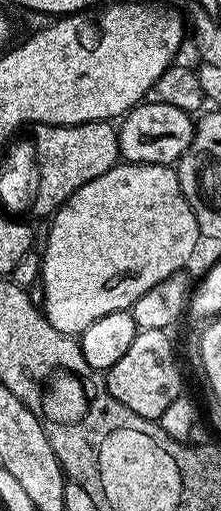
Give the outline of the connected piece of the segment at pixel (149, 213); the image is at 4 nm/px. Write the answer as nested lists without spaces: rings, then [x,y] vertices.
[[[120,162],[115,167],[110,168],[101,178],[93,178],[85,186],[81,186],[67,199],[58,212],[50,217],[51,229],[47,232],[47,249],[41,252],[41,289],[43,288],[43,300],[41,299],[41,311],[53,326],[53,330],[60,332],[62,336],[78,337],[97,318],[105,318],[105,314],[114,312],[125,312],[132,304],[145,294],[145,290],[153,290],[165,278],[182,273],[183,267],[191,260],[191,255],[195,252],[195,247],[201,243],[197,218],[185,198],[185,194],[179,185],[179,174],[174,167],[165,164],[132,164],[130,162]]]

